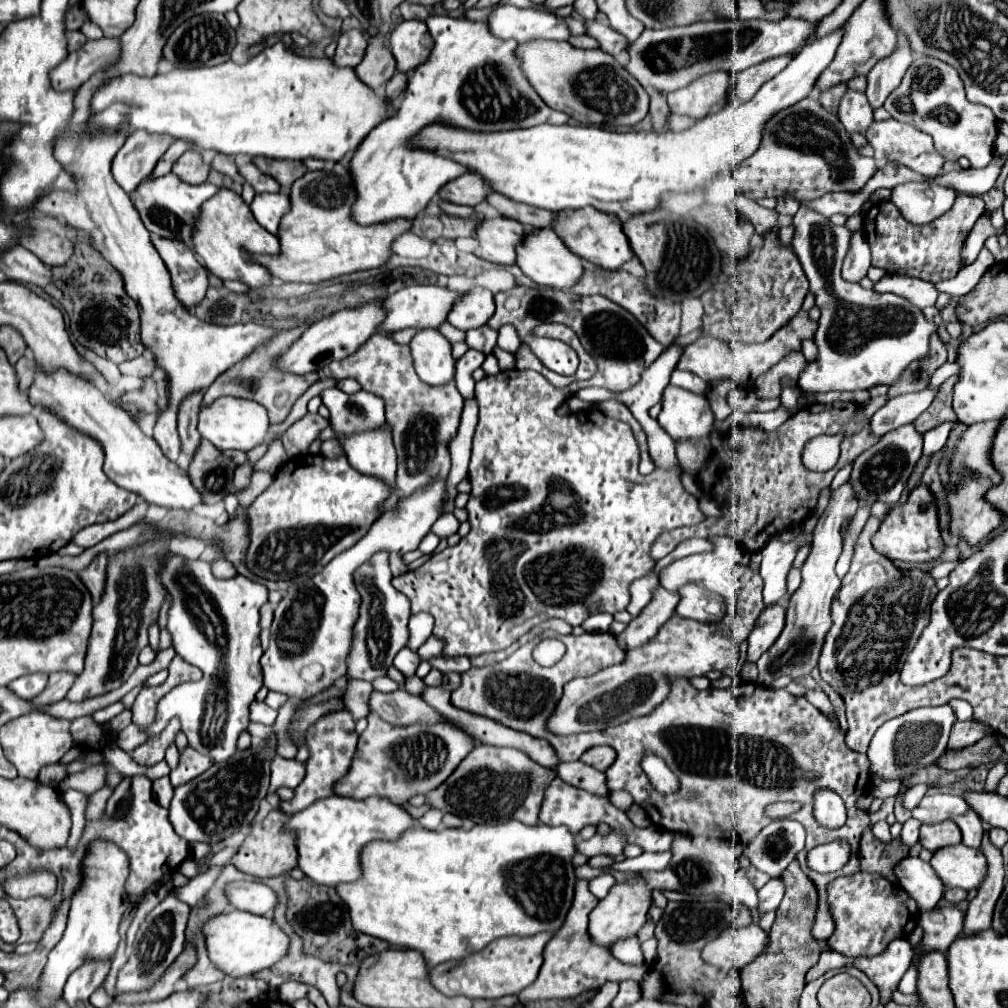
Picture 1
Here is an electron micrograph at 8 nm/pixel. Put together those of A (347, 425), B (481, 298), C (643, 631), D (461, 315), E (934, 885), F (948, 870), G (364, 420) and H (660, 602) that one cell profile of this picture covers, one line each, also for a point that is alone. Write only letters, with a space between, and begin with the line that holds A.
A G
B D
C H
E
F

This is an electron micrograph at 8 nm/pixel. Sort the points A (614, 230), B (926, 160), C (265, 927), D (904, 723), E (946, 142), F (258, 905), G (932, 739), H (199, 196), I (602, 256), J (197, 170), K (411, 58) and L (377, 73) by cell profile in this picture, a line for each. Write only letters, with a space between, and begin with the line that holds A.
A I
B
C
D G
E
F
H
J
K
L

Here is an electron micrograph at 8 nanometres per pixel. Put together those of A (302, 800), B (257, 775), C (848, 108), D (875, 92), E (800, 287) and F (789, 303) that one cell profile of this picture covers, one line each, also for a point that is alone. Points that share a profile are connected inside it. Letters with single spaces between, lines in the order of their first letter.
A
B
C
D
E F

